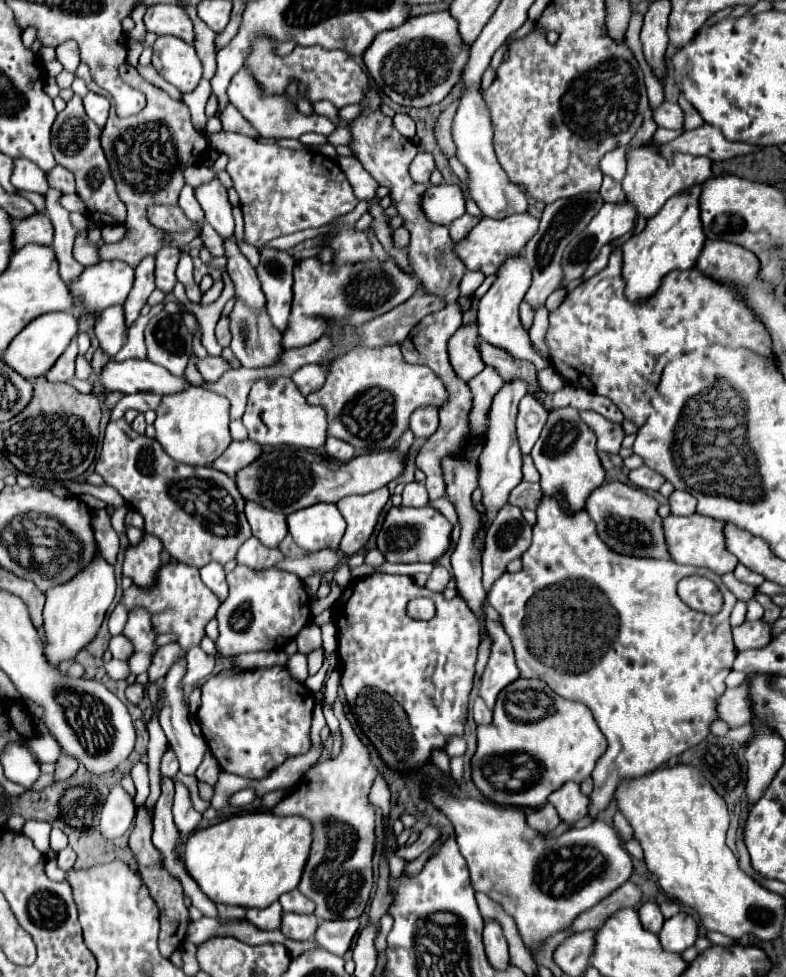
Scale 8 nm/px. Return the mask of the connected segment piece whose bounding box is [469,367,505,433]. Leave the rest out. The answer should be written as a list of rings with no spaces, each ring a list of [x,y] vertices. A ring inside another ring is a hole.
[[[485,367],[479,375],[475,375],[469,381],[471,393],[473,393],[473,411],[469,415],[473,429],[475,431],[483,431],[487,427],[487,411],[491,407],[493,395],[497,395],[497,391],[505,385],[505,381],[501,379],[501,375],[497,375],[497,371],[493,371],[493,367]]]

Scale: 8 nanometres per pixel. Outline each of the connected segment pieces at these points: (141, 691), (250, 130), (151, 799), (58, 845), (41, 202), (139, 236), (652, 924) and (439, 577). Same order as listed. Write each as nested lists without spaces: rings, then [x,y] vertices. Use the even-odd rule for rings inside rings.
[[[133,683],[133,685],[129,685],[127,687],[127,699],[133,703],[133,705],[137,705],[143,697],[145,697],[145,689],[147,689],[147,685],[141,685],[141,683]]]
[[[227,105],[219,119],[221,119],[221,123],[223,123],[223,129],[225,129],[225,131],[245,133],[247,137],[253,137],[253,139],[261,137],[261,135],[255,131],[255,127],[253,127],[249,121],[245,121],[245,119],[243,119],[243,115],[241,115],[233,105]]]
[[[157,715],[151,717],[151,721],[147,723],[147,729],[149,729],[149,753],[147,753],[149,763],[147,765],[149,765],[149,779],[151,779],[151,793],[149,793],[147,801],[145,801],[145,807],[151,809],[155,805],[155,801],[159,799],[159,793],[161,793],[159,765],[161,765],[161,757],[167,751],[167,739],[165,739],[159,723],[157,723]]]
[[[53,827],[53,831],[51,831],[51,849],[61,851],[65,845],[67,845],[67,835],[59,827]]]
[[[17,190],[17,194],[25,197],[25,199],[29,199],[33,205],[35,205],[35,209],[37,209],[37,213],[45,213],[47,209],[45,209],[45,195],[40,195],[37,193],[27,192],[23,190]]]
[[[121,65],[119,75],[127,85],[137,87],[147,95],[147,115],[135,115],[119,121],[115,109],[111,107],[107,125],[103,127],[101,147],[109,161],[119,199],[127,205],[127,231],[121,241],[105,243],[103,247],[99,247],[99,255],[101,259],[121,259],[135,269],[145,255],[155,255],[161,247],[167,245],[187,245],[199,235],[197,227],[189,227],[187,231],[161,231],[149,221],[147,209],[151,205],[177,205],[179,191],[185,185],[183,171],[189,165],[199,165],[205,161],[203,157],[207,155],[209,143],[205,135],[191,125],[191,115],[185,103],[171,99],[159,87],[147,83],[131,65]]]
[[[643,903],[639,907],[639,919],[641,919],[643,927],[649,929],[651,933],[659,933],[663,927],[663,921],[665,921],[657,903]]]
[[[435,563],[435,567],[433,567],[433,571],[431,571],[429,581],[427,581],[427,585],[425,585],[425,587],[429,587],[431,591],[443,591],[443,589],[445,589],[445,585],[449,583],[449,579],[451,579],[449,571],[447,571],[443,565]]]

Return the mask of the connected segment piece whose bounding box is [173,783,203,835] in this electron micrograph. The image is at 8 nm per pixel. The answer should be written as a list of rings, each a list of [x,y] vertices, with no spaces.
[[[175,783],[173,817],[175,817],[175,825],[177,825],[177,829],[181,831],[181,835],[191,835],[191,833],[197,829],[199,821],[203,819],[201,813],[197,813],[197,811],[191,807],[189,791],[187,791],[185,785],[181,785],[181,783]]]

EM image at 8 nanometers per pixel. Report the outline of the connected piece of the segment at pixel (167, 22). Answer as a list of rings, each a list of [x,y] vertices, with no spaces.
[[[153,5],[145,13],[145,25],[147,31],[153,31],[157,35],[173,35],[183,39],[185,43],[195,41],[193,21],[179,5]]]

